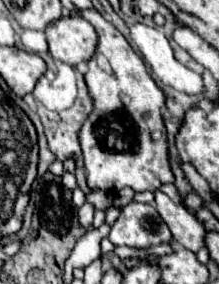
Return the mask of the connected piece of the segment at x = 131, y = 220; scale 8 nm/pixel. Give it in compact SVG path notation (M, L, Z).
M128 203L116 223L110 229L108 239L114 245L128 247L150 247L158 243L170 243L170 229L158 215L158 211L148 203Z

